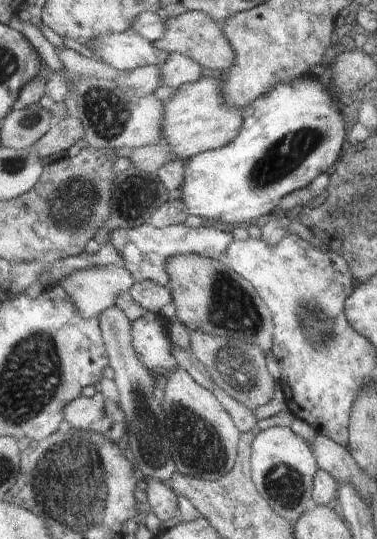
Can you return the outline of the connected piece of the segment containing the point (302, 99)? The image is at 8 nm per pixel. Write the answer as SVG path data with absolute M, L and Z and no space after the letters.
M306 76L300 80L273 86L264 96L259 96L242 110L242 126L233 140L228 141L227 145L223 147L195 154L192 158L187 158L183 161L184 178L180 187L179 199L183 202L186 214L202 217L208 223L219 220L223 221L223 223L229 223L229 225L239 223L239 225L242 226L250 226L251 222L255 221L255 219L259 219L259 217L263 217L263 215L267 215L268 213L274 214L275 210L278 208L277 205L279 201L281 201L285 195L295 190L306 188L316 177L330 171L332 165L340 156L340 151L347 140L347 135L344 129L343 114L340 110L336 109L338 99L333 97L329 88L324 90L320 87L322 86L321 83L318 81L318 84L316 84L316 78L314 79L310 76Z

